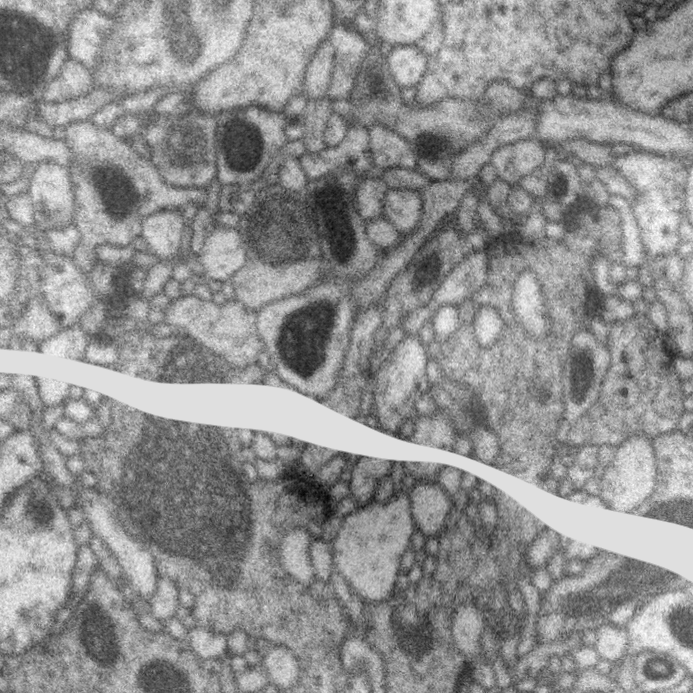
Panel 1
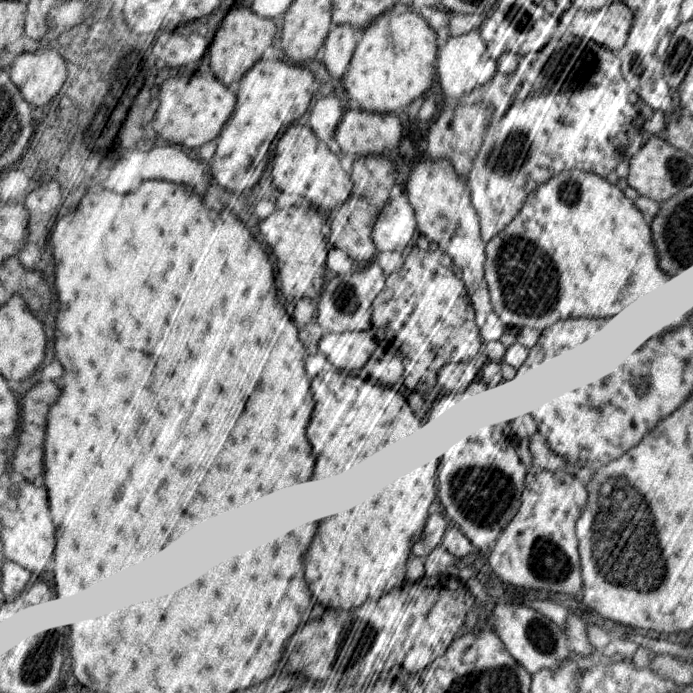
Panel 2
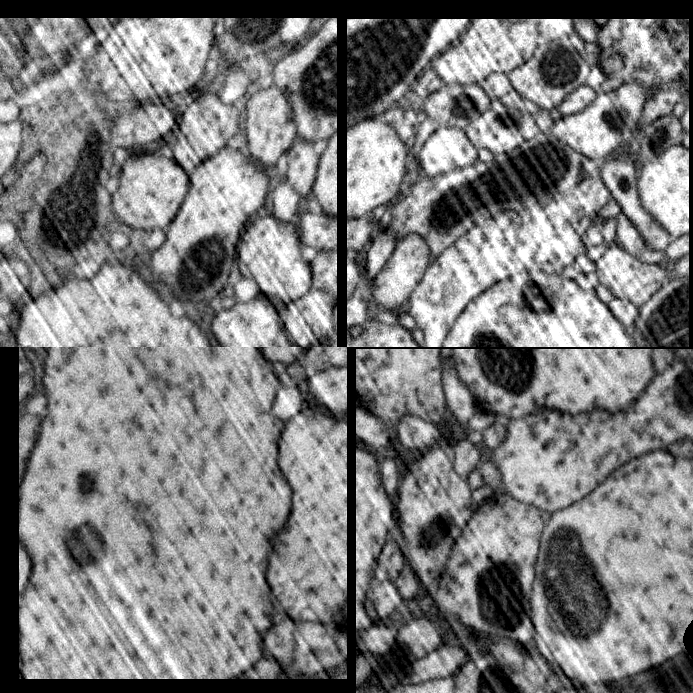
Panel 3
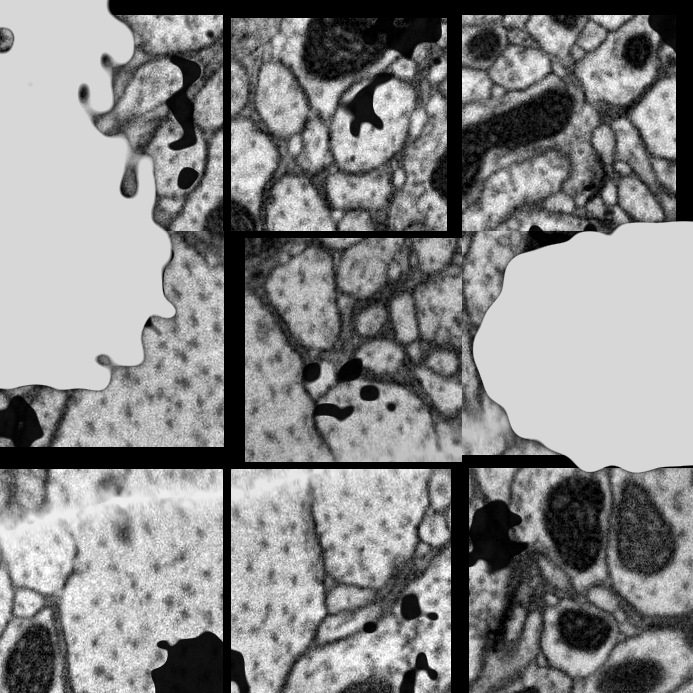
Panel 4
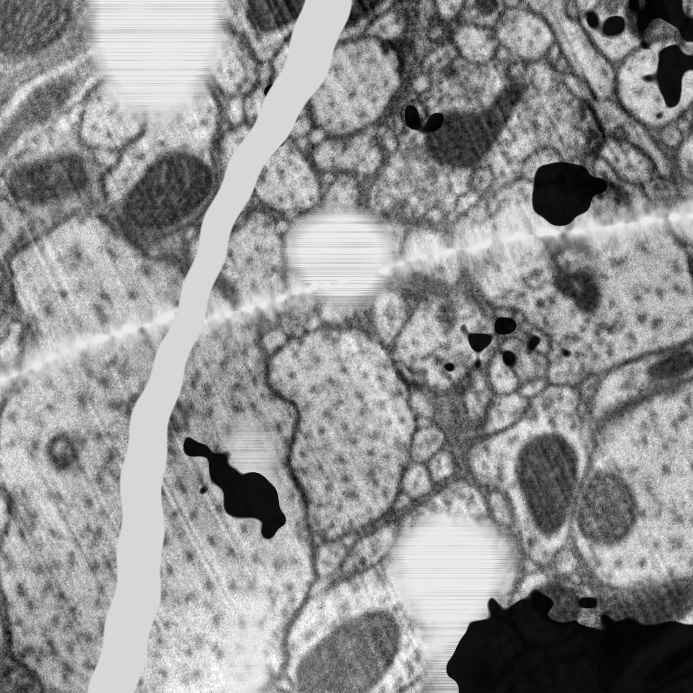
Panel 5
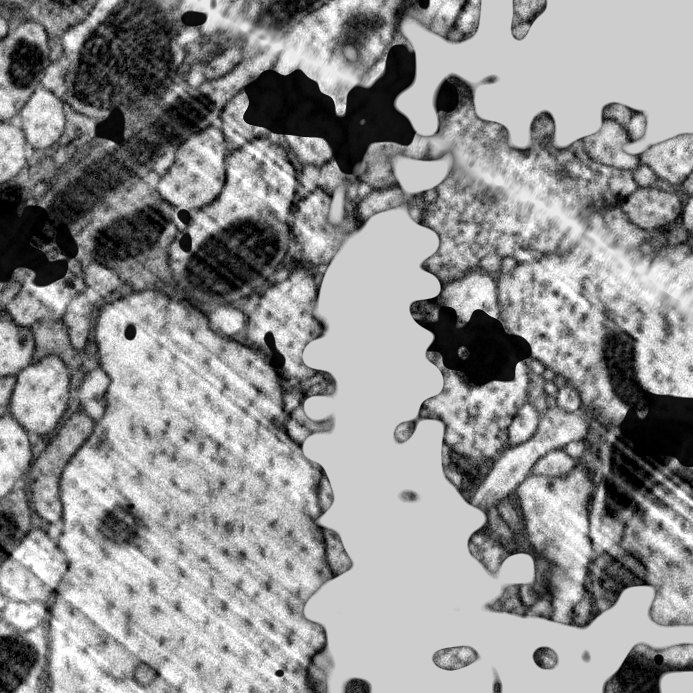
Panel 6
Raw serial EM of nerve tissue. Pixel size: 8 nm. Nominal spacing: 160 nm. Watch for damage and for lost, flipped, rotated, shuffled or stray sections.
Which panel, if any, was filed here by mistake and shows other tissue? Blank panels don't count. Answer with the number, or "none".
1

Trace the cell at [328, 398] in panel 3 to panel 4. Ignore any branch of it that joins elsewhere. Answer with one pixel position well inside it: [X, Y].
[382, 357]

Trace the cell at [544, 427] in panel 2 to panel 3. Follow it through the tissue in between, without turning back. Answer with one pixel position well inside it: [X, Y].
[551, 461]

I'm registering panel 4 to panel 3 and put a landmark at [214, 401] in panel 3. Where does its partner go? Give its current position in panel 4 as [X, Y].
[250, 379]

